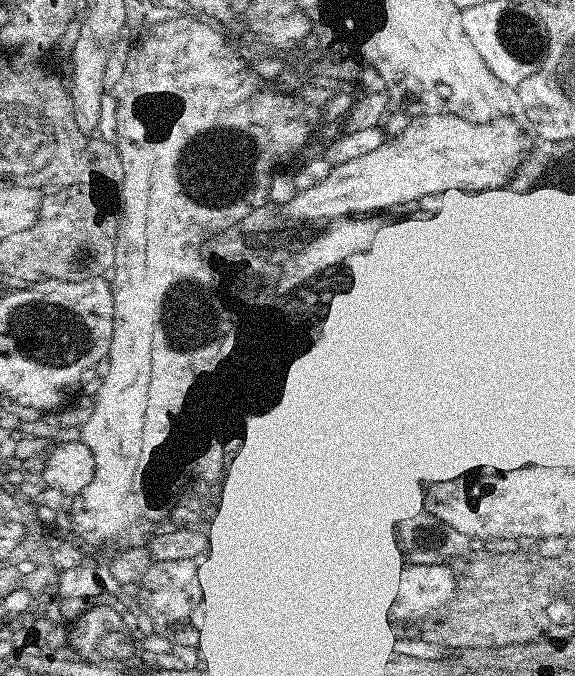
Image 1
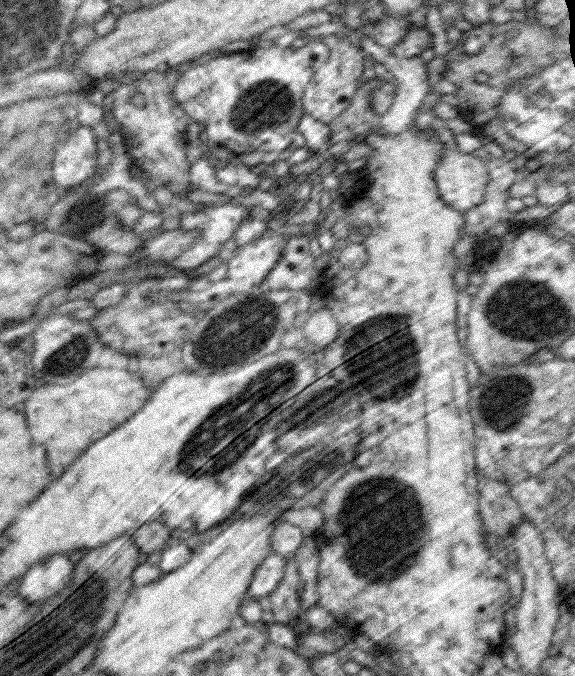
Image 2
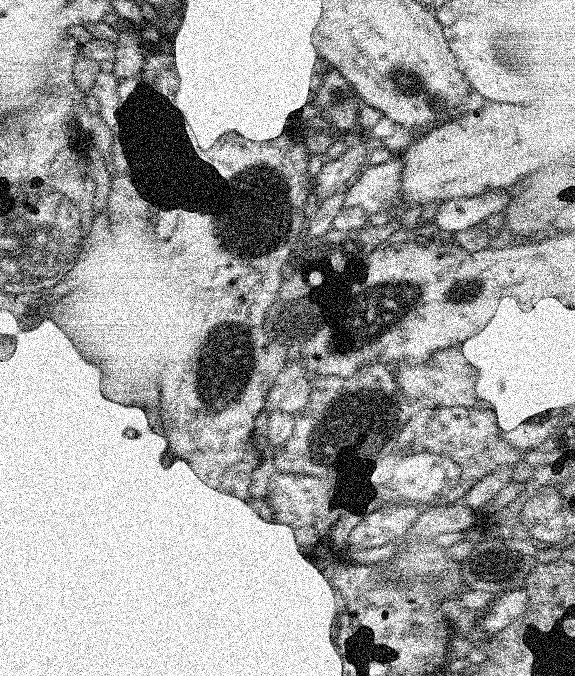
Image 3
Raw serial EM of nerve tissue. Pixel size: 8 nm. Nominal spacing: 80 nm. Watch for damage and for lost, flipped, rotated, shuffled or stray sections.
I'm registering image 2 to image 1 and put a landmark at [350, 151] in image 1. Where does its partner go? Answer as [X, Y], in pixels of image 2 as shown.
[278, 571]

